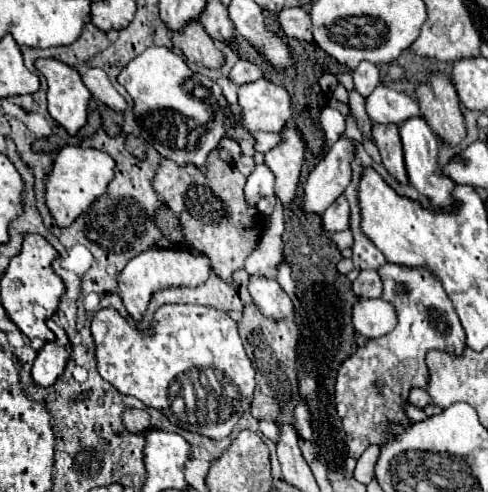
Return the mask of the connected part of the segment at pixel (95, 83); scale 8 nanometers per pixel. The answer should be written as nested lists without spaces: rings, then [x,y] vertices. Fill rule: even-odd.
[[[89,69],[83,73],[83,81],[87,85],[87,89],[93,93],[95,99],[103,101],[107,107],[111,107],[113,111],[123,113],[127,109],[127,101],[115,91],[115,87],[111,85],[107,73],[103,69]]]

